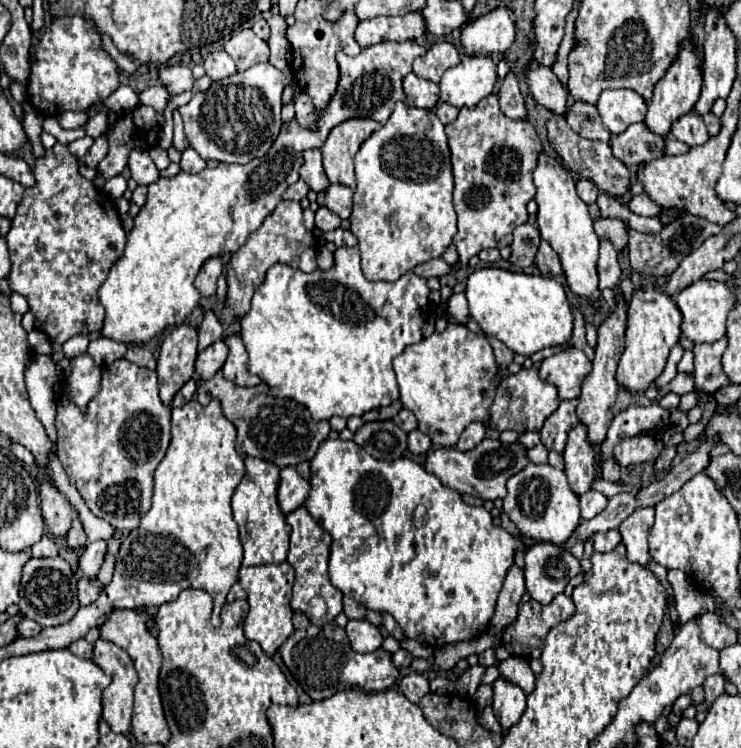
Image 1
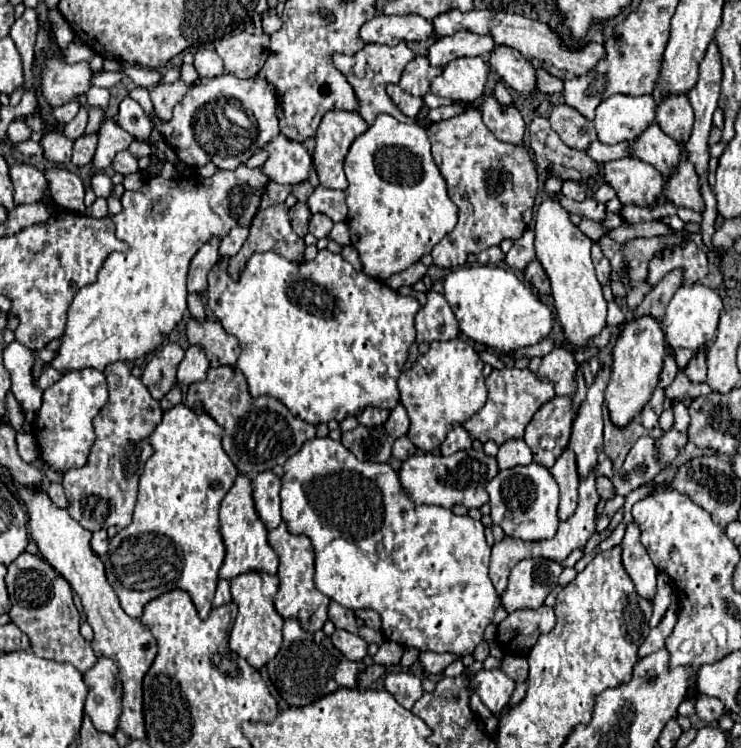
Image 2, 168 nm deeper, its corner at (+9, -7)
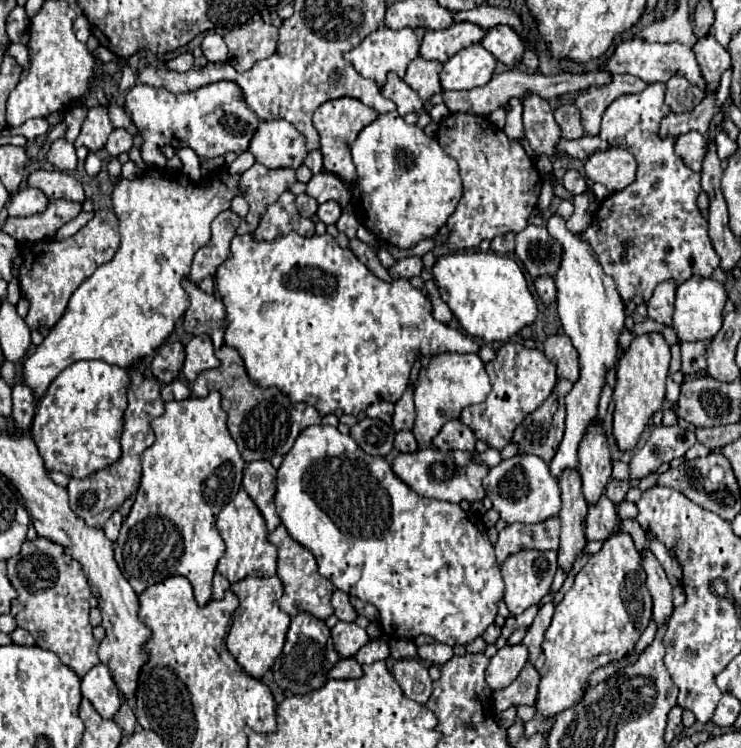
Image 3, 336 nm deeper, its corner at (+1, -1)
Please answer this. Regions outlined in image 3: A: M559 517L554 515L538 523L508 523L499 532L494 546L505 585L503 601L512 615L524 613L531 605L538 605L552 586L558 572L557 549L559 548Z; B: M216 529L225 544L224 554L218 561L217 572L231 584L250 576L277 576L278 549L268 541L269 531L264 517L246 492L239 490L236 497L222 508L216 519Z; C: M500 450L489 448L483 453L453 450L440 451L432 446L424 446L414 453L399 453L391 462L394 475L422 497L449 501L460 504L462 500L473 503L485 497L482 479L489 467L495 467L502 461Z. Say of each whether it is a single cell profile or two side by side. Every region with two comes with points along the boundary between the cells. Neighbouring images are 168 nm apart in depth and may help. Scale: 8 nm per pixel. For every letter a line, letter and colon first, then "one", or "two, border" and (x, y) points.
A: two, border (556, 551), (552, 549), (522, 548), (510, 554), (501, 565)
B: one
C: two, border (471, 452), (470, 459), (473, 462), (484, 464), (488, 468)

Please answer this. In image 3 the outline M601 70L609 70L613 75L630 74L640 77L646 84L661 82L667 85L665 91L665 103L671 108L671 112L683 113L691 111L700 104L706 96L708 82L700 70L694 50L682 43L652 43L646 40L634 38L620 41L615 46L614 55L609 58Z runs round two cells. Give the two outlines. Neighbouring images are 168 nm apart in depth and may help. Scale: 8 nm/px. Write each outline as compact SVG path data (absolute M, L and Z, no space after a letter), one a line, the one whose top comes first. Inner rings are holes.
M634 38L632 40L620 41L615 46L614 55L609 58L601 70L609 70L613 75L630 74L640 77L646 84L661 82L665 83L674 75L686 77L690 83L696 85L702 91L707 93L708 82L700 70L697 58L694 56L694 50L682 43L652 43L646 40Z
M674 75L665 85L665 103L674 113L691 111L706 96L705 91L690 83L686 77Z

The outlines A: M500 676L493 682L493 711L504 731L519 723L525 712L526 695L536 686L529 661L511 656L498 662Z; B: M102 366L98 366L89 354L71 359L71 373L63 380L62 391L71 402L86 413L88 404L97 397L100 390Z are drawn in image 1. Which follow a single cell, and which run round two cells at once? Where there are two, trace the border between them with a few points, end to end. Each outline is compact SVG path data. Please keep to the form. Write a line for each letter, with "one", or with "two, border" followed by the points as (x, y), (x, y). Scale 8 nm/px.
A: two, border (500, 676), (515, 683), (526, 694)
B: one

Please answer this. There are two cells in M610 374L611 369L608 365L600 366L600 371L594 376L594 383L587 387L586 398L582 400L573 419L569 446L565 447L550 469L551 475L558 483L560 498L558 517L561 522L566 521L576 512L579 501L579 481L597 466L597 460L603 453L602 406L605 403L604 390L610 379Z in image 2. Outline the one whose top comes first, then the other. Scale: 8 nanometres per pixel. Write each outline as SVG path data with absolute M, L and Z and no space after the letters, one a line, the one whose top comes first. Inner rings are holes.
M601 365L594 376L594 383L587 387L586 398L582 400L571 430L569 448L574 451L577 471L580 478L585 477L597 466L603 453L603 414L604 390L610 379L611 369Z
M569 446L565 447L562 454L558 456L550 473L558 483L560 498L558 517L561 522L564 522L576 512L579 501L579 481L581 480L577 471L576 455Z

